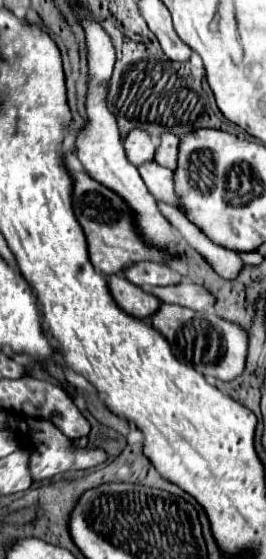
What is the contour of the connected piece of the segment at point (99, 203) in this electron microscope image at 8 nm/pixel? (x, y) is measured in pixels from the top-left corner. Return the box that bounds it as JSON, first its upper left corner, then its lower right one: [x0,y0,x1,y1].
[67,168,165,274]

